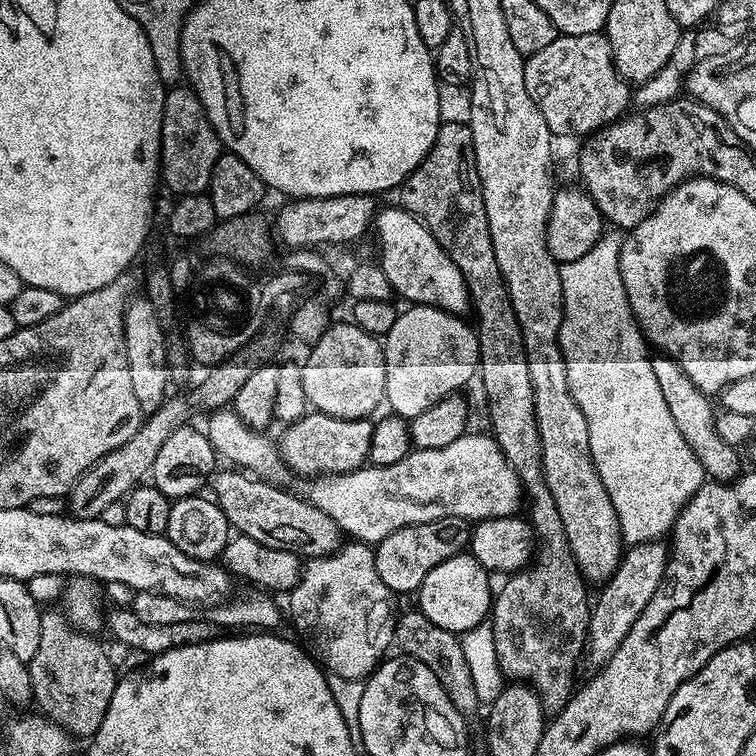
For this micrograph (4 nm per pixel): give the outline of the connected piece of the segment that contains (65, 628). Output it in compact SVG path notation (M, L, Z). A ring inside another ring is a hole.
M44 610L40 613L38 654L27 661L32 700L40 707L37 709L76 738L95 737L116 689L118 671L96 639L95 635L75 628L63 611Z

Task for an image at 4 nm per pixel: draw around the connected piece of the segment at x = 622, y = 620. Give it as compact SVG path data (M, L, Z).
M652 541L629 547L621 557L619 567L609 577L598 603L593 603L589 613L584 656L594 668L599 668L613 656L631 626L638 620L639 614L646 608L647 602L654 596L664 577L669 555L667 543Z

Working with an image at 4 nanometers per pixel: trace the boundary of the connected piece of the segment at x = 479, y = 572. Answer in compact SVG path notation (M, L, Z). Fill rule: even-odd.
M471 554L446 558L446 562L434 566L434 570L430 570L430 574L426 574L418 593L418 599L420 599L418 611L426 614L426 618L430 618L430 622L434 622L434 626L442 626L442 630L450 630L457 634L466 633L474 626L483 624L489 619L494 599L494 584L492 588L492 584L488 580L491 580L489 572Z

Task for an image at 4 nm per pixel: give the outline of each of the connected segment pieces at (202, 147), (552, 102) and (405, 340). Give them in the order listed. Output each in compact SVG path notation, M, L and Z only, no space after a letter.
M172 86L164 93L160 123L160 174L162 184L177 197L198 196L208 191L214 162L222 155L222 145L198 94L191 86Z
M603 31L577 36L557 35L556 40L550 42L550 46L545 46L544 49L538 50L525 59L524 77L526 78L526 94L534 98L538 110L542 110L542 118L546 118L546 126L556 138L584 135L587 137L589 134L599 133L608 125L616 123L629 111L627 108L628 100L630 104L630 85L616 73L610 44Z
M425 304L408 306L397 315L394 326L390 326L387 336L383 337L384 365L386 366L386 390L384 398L395 415L403 416L411 422L422 410L430 410L439 400L459 393L468 383L473 383L480 367L480 343L475 327L471 323L463 324L461 317L440 308L431 308Z

